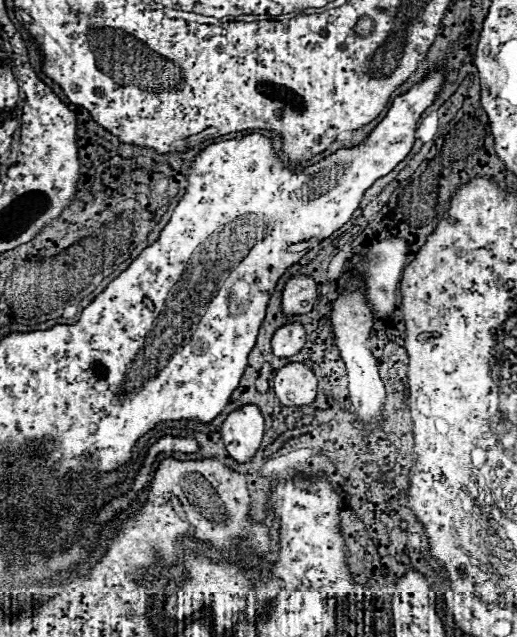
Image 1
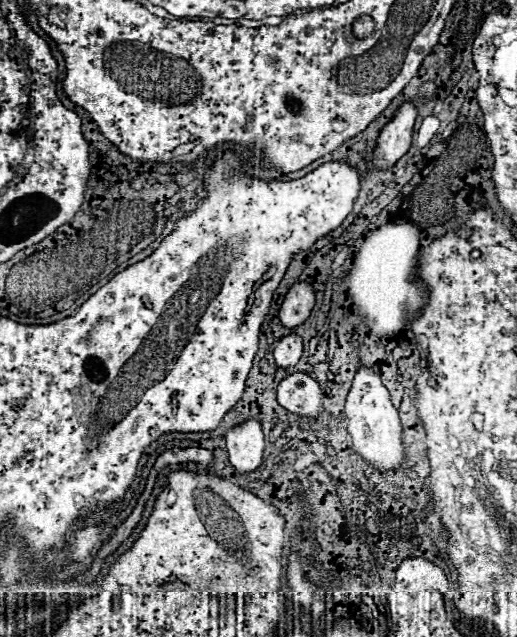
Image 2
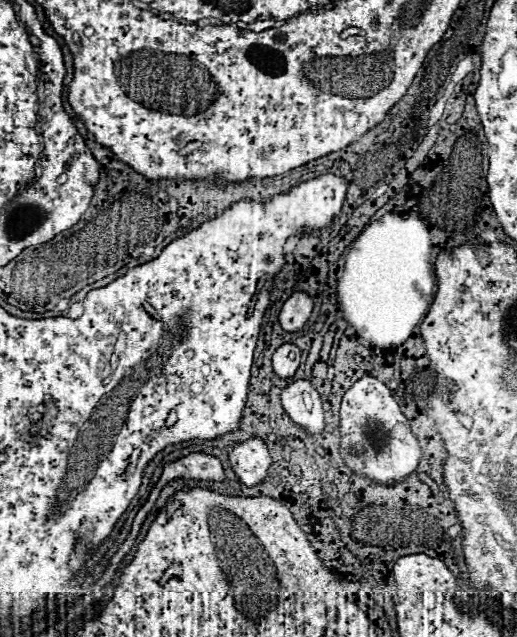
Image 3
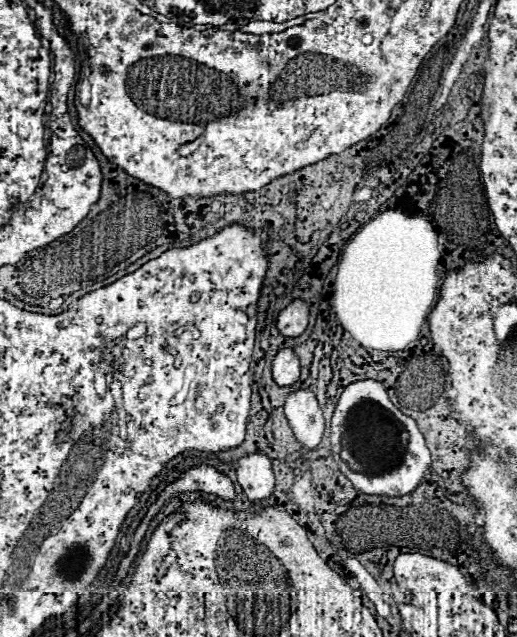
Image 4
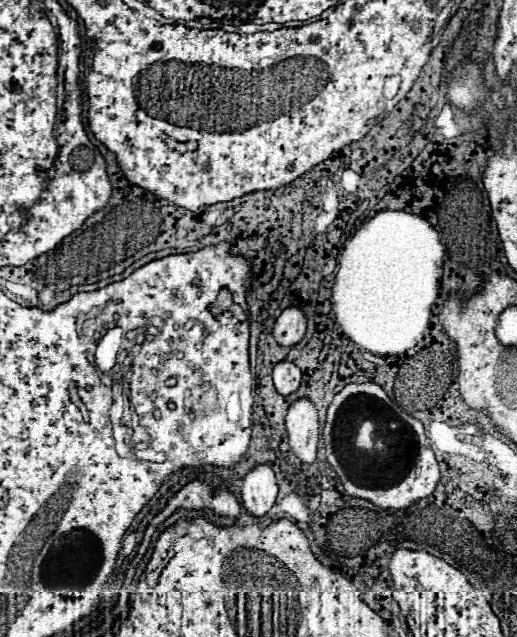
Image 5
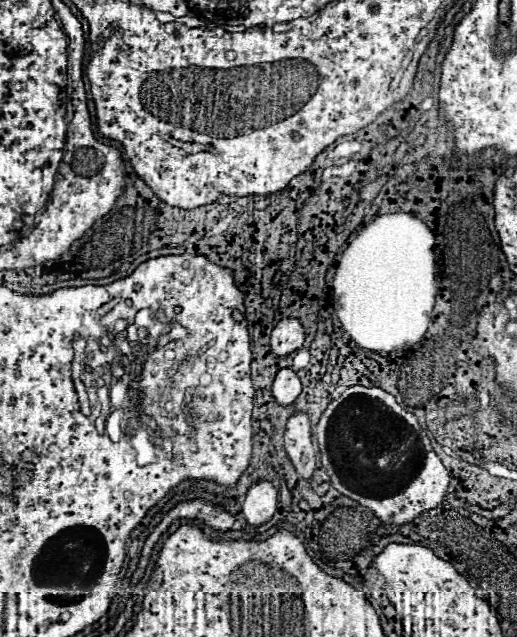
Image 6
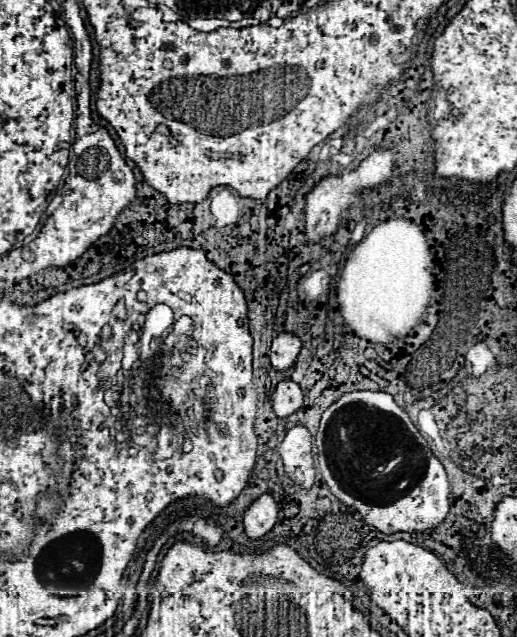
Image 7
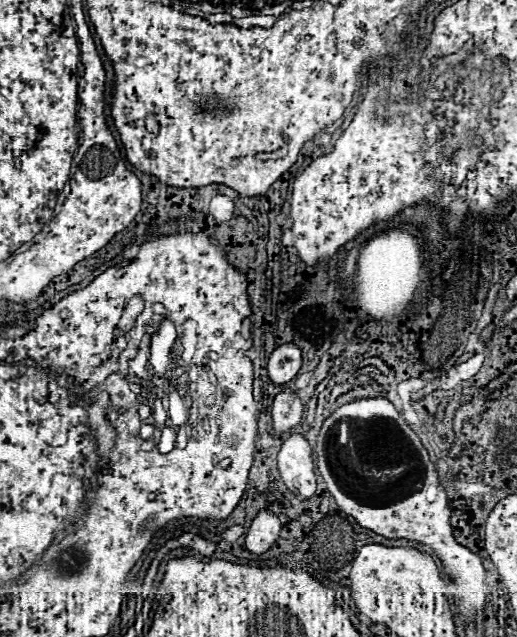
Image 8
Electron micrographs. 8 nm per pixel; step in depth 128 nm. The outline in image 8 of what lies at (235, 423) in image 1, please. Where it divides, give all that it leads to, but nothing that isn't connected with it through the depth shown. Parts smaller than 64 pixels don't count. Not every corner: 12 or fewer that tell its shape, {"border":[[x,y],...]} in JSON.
{"border":[[262,510],[246,534],[246,550],[268,552],[282,524]]}

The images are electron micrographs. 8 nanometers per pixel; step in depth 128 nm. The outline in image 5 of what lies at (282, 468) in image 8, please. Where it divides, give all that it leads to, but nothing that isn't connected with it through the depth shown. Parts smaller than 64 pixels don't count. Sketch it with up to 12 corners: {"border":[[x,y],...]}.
{"border":[[296,400],[286,414],[292,452],[316,460],[320,434],[316,406]]}

